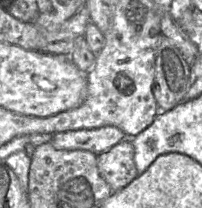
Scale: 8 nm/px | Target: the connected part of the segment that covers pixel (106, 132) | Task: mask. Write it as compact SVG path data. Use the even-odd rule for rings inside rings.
M103 126L55 133L50 143L57 150L87 150L101 154L121 142L125 136L115 126Z

